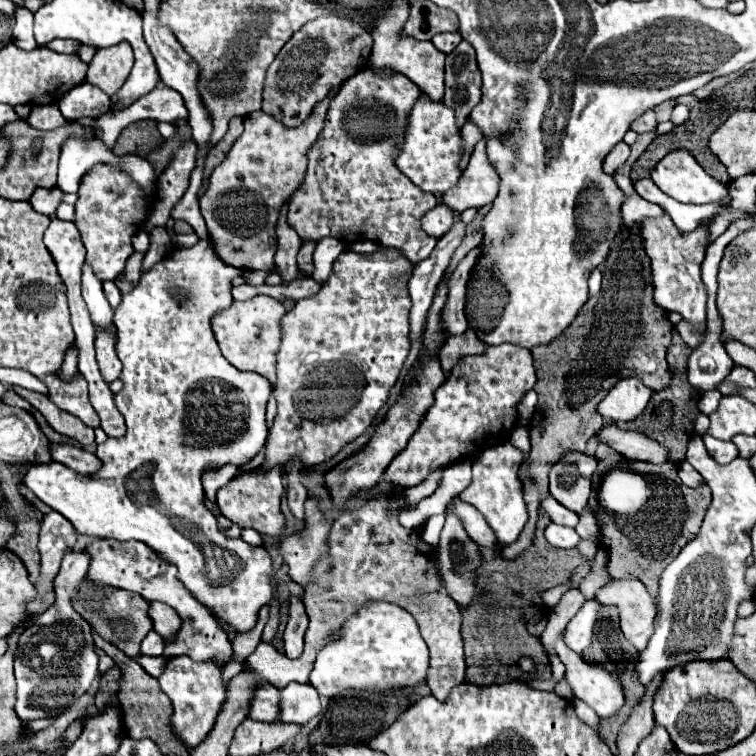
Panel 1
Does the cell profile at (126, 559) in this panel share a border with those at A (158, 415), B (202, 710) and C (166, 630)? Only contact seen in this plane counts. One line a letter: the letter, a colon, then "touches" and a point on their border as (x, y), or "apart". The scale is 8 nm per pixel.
A: touches (171, 563)
B: touches (195, 660)
C: touches (177, 615)

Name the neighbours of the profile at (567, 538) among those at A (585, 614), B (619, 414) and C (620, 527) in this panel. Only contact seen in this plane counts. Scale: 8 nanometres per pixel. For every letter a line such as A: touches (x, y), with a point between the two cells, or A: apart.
A: apart
B: apart
C: apart

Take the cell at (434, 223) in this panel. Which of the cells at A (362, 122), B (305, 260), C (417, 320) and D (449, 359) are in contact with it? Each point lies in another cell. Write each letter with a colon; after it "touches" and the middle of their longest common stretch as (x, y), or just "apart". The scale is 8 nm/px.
A: touches (421, 226)
B: apart
C: touches (449, 229)
D: apart

